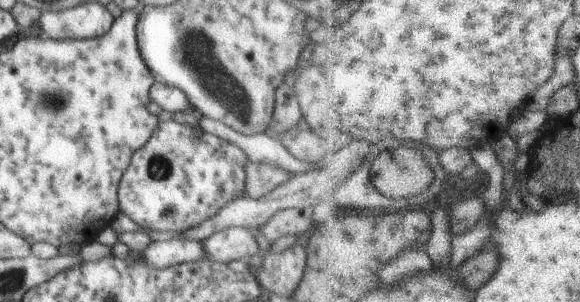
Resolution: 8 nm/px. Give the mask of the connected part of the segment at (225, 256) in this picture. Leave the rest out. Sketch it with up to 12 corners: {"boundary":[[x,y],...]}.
{"boundary":[[224,229],[203,240],[206,259],[260,261],[247,229]]}

